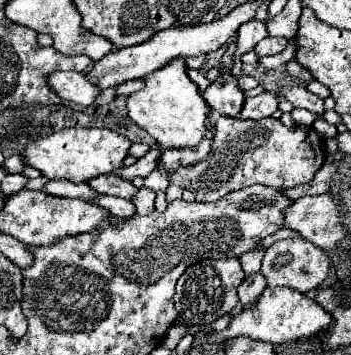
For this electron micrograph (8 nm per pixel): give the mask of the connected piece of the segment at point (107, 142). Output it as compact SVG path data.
M65 128L29 142L21 154L25 166L33 166L45 178L65 178L69 182L87 182L99 174L109 174L123 166L131 142L107 128Z

